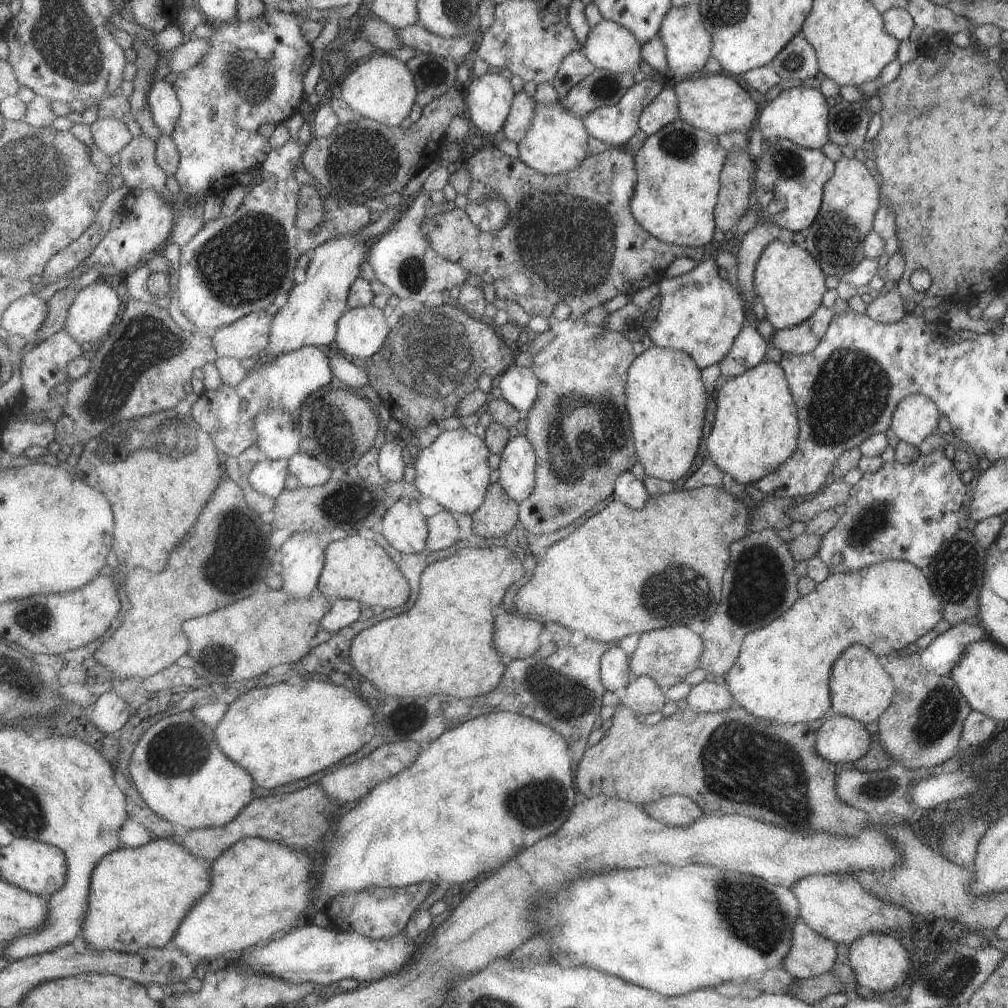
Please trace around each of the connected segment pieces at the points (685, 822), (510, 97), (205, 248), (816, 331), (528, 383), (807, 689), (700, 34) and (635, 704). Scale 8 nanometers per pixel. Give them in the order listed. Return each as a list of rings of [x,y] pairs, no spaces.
[[[681,795],[660,798],[658,801],[647,803],[643,809],[651,818],[672,827],[689,826],[702,816],[702,810],[699,810],[689,798]]]
[[[497,72],[474,77],[468,90],[470,120],[484,134],[505,130],[517,94],[511,80]]]
[[[298,138],[296,140],[291,139],[287,142],[287,144],[285,144],[285,146],[274,149],[269,154],[269,159],[261,167],[262,171],[266,172],[266,174],[247,189],[247,194],[242,202],[242,205],[233,214],[231,214],[231,216],[220,215],[217,219],[207,222],[205,226],[201,228],[201,232],[199,232],[199,234],[197,234],[197,236],[189,242],[189,244],[185,244],[185,246],[181,248],[181,251],[183,251],[183,259],[180,260],[180,263],[183,264],[183,268],[181,268],[181,278],[179,278],[181,282],[179,282],[179,294],[177,292],[177,297],[179,295],[179,298],[181,298],[181,304],[183,304],[181,308],[183,308],[183,312],[187,314],[187,318],[189,318],[193,324],[197,324],[199,328],[211,328],[214,331],[217,331],[219,328],[233,324],[233,322],[237,322],[237,320],[243,319],[249,314],[272,310],[273,302],[275,302],[275,298],[279,296],[279,293],[290,294],[292,289],[296,287],[295,278],[293,278],[293,274],[295,274],[295,270],[293,270],[293,262],[298,261],[299,257],[304,253],[312,255],[312,253],[321,246],[321,244],[325,244],[325,242],[329,242],[329,240],[333,240],[333,238],[347,236],[347,234],[357,232],[364,226],[370,224],[371,210],[369,210],[367,205],[345,202],[345,200],[337,198],[337,196],[329,194],[329,192],[326,192],[326,190],[322,187],[318,187],[324,209],[322,223],[316,227],[316,229],[308,232],[301,230],[301,228],[297,226],[297,216],[299,216],[299,188],[301,188],[301,184],[296,178],[296,171],[298,170],[298,167],[303,164],[302,161],[304,152],[305,146],[301,144]]]
[[[820,305],[817,311],[801,324],[785,330],[775,330],[771,344],[782,353],[791,355],[804,355],[811,352],[821,341],[832,316],[831,308]]]
[[[513,364],[496,383],[503,396],[524,415],[533,408],[540,395],[540,380],[532,368]]]
[[[884,560],[846,573],[829,574],[811,592],[799,595],[781,616],[741,641],[735,664],[721,679],[729,694],[749,714],[781,724],[812,723],[831,706],[829,675],[833,661],[852,644],[868,648],[882,661],[897,658],[897,652],[941,622],[943,608],[920,568],[907,561]]]
[[[696,3],[679,8],[670,7],[661,20],[658,36],[665,48],[665,62],[672,76],[695,76],[703,72],[703,65],[710,57],[711,36],[705,30],[701,14]]]
[[[641,675],[628,682],[625,687],[625,696],[619,703],[632,709],[638,717],[642,717],[645,714],[660,711],[666,701],[655,681],[647,675]]]

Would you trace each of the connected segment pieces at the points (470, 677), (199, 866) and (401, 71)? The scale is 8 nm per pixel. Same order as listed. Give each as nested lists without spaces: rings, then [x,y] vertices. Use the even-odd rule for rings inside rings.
[[[492,543],[485,548],[462,548],[452,557],[430,564],[423,571],[421,594],[413,610],[378,622],[356,636],[352,644],[355,668],[387,696],[399,699],[441,693],[470,699],[492,693],[497,690],[508,669],[508,665],[503,664],[503,655],[513,660],[533,656],[548,636],[543,621],[531,620],[521,612],[507,612],[501,604],[507,590],[525,575],[526,566],[516,552]]]
[[[157,839],[149,844],[140,846],[139,848],[123,847],[119,850],[113,851],[108,855],[105,855],[101,862],[97,865],[96,871],[93,873],[92,887],[89,897],[89,910],[87,912],[88,917],[85,919],[85,924],[82,930],[81,943],[87,942],[98,949],[109,949],[120,953],[133,953],[140,951],[144,948],[159,947],[163,949],[165,944],[169,944],[171,940],[174,940],[177,931],[185,917],[189,914],[190,909],[197,904],[209,891],[212,889],[212,864],[211,861],[199,858],[194,852],[191,852],[183,843],[173,839]]]
[[[385,52],[375,54],[356,63],[341,80],[342,99],[353,112],[367,119],[374,119],[388,126],[399,126],[417,103],[417,84],[406,62]]]

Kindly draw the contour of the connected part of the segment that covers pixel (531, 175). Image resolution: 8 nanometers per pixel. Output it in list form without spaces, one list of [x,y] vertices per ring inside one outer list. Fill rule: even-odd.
[[[611,147],[600,154],[591,154],[581,160],[581,166],[570,172],[559,175],[543,175],[523,162],[519,157],[511,158],[499,148],[482,148],[477,150],[467,164],[473,180],[471,190],[466,195],[468,202],[481,203],[483,198],[491,194],[499,194],[505,198],[511,220],[499,232],[487,232],[477,228],[469,218],[466,210],[455,208],[441,212],[437,216],[427,216],[423,224],[424,232],[437,253],[445,260],[460,263],[469,273],[478,275],[496,290],[499,304],[513,301],[519,304],[530,316],[551,318],[557,304],[566,302],[571,308],[570,318],[581,318],[590,308],[604,304],[612,298],[648,288],[665,277],[666,268],[676,258],[690,258],[695,262],[705,259],[703,247],[681,247],[665,244],[649,236],[631,212],[633,197],[633,158],[631,154]],[[523,274],[529,280],[525,292],[515,290],[515,282],[511,276]]]

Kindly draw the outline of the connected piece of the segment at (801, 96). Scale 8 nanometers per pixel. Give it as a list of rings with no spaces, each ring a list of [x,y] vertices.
[[[805,84],[782,90],[774,100],[759,112],[759,132],[764,143],[786,139],[801,148],[819,149],[829,141],[827,138],[827,116],[831,101],[820,90]]]

